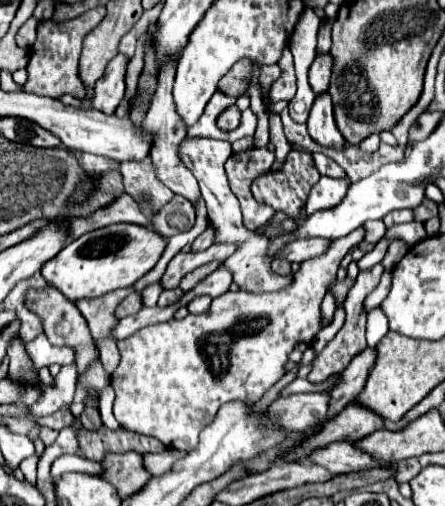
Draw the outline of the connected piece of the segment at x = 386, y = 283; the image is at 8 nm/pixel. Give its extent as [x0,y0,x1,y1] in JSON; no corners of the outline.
[362,270,390,312]

